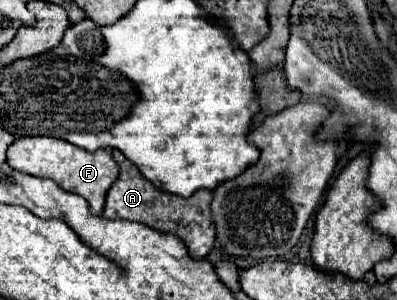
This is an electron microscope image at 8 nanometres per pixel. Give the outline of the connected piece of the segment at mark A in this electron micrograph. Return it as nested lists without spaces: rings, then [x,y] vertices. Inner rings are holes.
[[[118,149],[112,151],[112,157],[120,167],[120,175],[112,183],[112,187],[106,195],[106,205],[104,205],[102,215],[106,219],[128,219],[128,221],[144,223],[146,227],[160,231],[160,233],[172,233],[184,241],[192,259],[204,259],[212,251],[214,237],[216,237],[214,219],[210,215],[212,191],[200,189],[188,199],[174,195],[174,193],[166,193],[166,191],[154,187],[148,179],[144,179],[142,173],[138,171],[138,167],[134,167],[134,163],[130,163]]]

